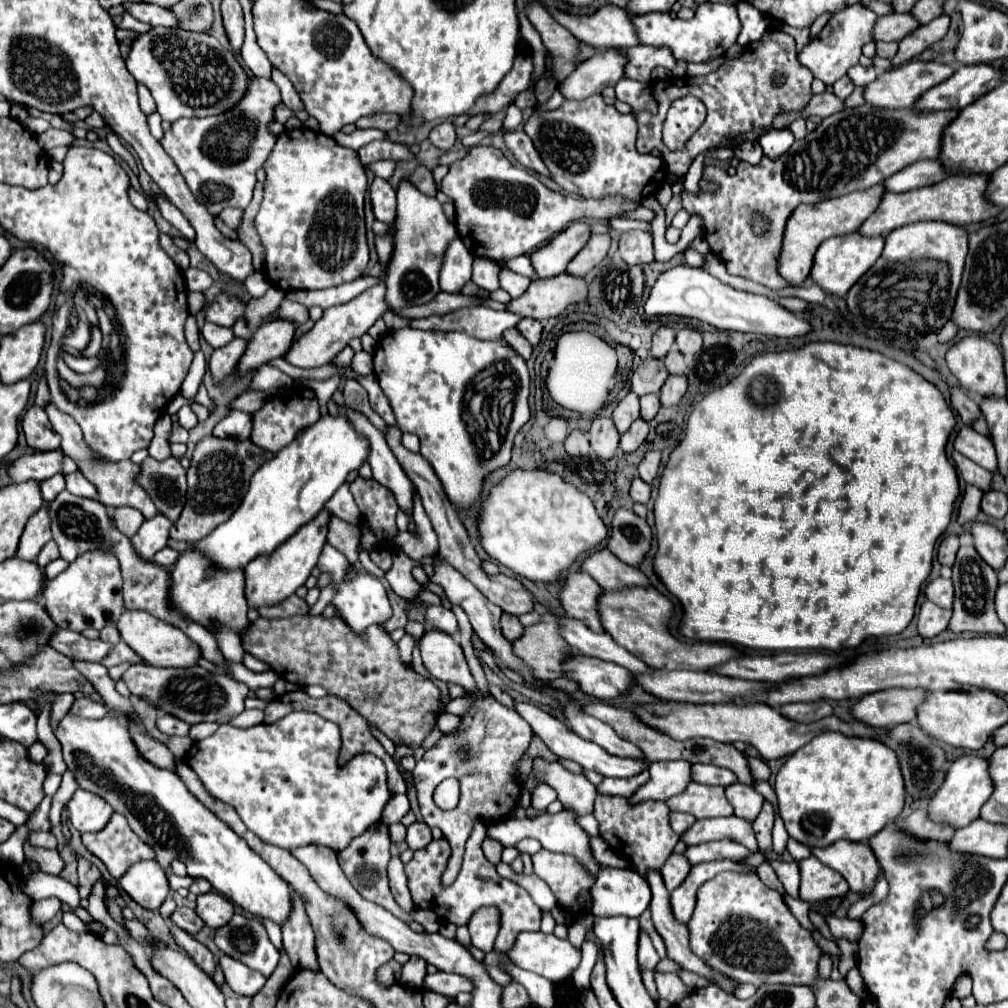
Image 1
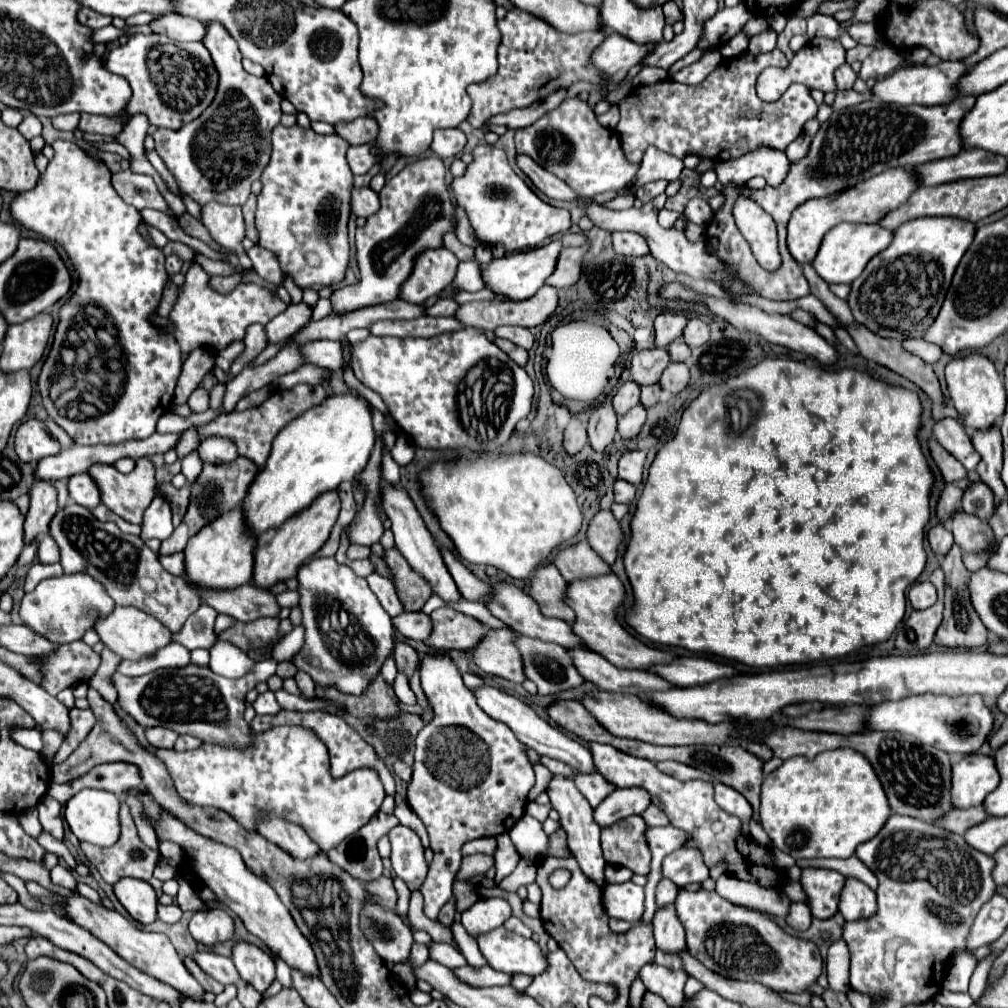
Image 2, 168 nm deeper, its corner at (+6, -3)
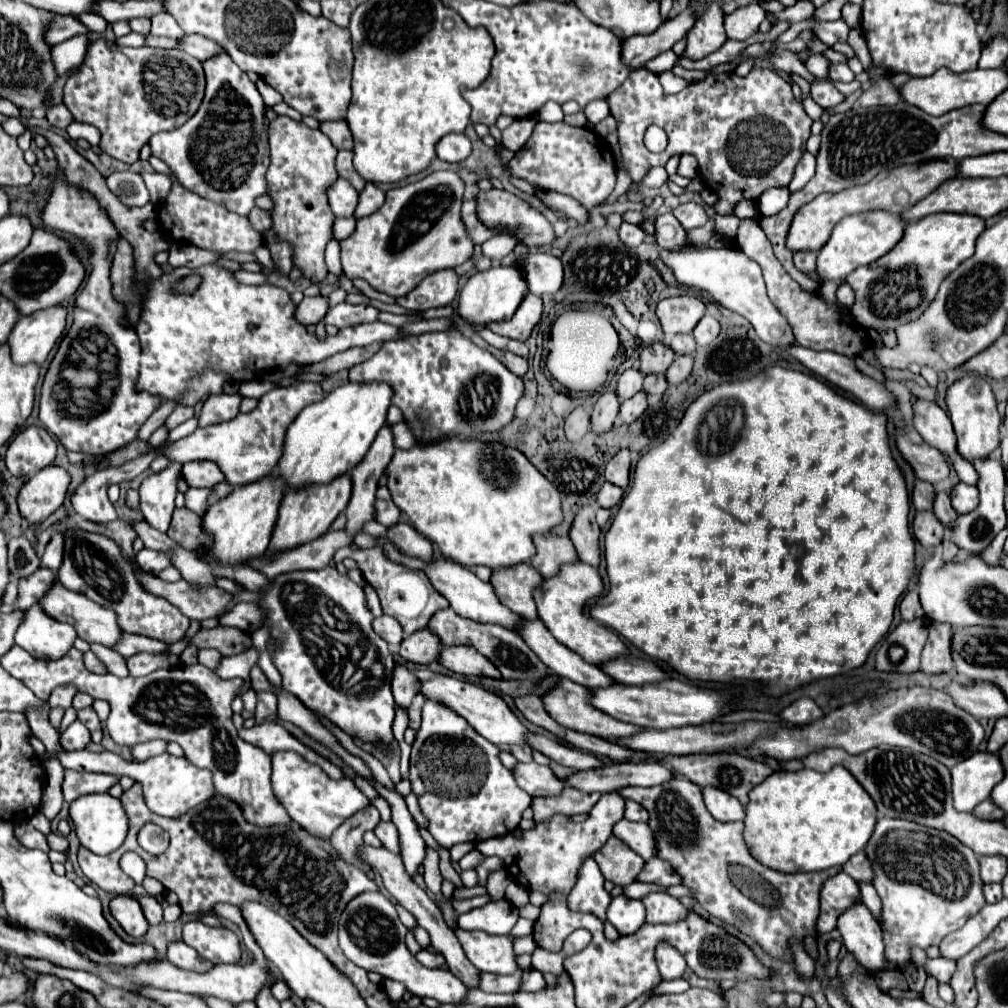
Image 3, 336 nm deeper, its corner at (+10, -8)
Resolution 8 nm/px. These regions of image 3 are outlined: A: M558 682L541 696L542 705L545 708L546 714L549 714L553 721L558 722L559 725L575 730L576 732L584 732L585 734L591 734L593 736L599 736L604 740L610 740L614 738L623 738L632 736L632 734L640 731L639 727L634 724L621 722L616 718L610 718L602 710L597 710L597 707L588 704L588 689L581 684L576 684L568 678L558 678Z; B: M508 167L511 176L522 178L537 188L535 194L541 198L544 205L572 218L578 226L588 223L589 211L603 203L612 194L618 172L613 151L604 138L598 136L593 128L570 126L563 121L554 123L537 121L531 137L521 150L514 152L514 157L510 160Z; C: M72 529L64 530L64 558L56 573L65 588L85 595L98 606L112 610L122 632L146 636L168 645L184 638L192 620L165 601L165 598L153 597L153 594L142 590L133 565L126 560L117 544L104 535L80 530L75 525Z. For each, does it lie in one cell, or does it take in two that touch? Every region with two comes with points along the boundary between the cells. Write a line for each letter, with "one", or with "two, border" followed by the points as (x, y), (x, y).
A: one
B: two, border (537, 188), (565, 193), (576, 199), (588, 211)
C: one

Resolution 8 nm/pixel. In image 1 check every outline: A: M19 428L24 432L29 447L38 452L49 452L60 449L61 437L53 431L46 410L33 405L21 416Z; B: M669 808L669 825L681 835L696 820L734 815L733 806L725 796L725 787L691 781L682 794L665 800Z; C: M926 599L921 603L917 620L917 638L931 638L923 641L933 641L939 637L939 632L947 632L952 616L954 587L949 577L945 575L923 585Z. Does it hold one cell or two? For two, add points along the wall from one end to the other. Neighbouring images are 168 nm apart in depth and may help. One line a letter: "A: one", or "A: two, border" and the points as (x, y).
A: one
B: two, border (670, 811), (690, 813), (696, 819)
C: two, border (926, 599), (933, 601), (941, 607), (951, 609)

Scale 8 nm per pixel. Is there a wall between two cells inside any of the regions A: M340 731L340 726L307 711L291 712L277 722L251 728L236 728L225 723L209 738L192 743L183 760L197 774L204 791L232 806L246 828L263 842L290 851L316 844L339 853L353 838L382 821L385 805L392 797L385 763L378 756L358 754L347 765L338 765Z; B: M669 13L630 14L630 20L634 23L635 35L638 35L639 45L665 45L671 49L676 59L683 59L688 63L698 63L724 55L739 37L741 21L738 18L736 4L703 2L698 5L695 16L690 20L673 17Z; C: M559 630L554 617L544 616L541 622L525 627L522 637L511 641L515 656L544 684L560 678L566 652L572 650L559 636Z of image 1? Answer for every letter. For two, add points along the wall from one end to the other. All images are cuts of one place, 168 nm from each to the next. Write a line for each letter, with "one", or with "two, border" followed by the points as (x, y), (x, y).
A: one
B: one
C: one

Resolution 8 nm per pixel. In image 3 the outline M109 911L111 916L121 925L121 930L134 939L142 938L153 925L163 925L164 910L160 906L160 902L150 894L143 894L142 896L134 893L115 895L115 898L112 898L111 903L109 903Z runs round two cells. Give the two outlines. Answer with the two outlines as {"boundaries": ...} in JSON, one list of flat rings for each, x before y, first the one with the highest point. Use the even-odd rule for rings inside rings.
{"boundaries":[[[134,893,130,895,141,904,142,913,145,915,146,922,149,922,150,927,153,925,163,925,164,910,160,906,160,902,157,901,154,896,150,894,140,896]],[[115,895,109,903,109,911,121,925,121,930,134,939,142,938,150,928,142,913,141,904,131,895]]]}

